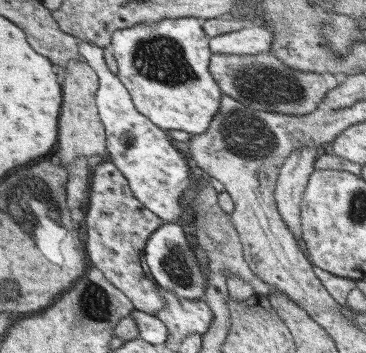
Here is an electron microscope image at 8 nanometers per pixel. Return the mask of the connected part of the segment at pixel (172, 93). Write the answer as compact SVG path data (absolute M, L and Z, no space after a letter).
M167 17L158 23L145 23L113 33L111 52L118 64L118 78L133 94L133 101L141 114L150 118L162 130L180 130L193 135L208 133L213 119L220 112L222 91L210 66L213 52L211 37L205 32L204 19Z

